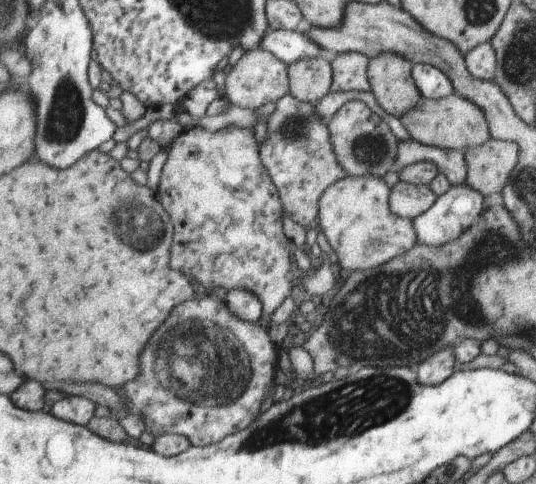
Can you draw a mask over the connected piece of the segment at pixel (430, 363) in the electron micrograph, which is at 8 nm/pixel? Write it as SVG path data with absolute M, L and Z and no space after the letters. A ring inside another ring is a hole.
M449 346L440 347L416 366L417 382L426 386L440 384L454 372L454 362L453 350Z

